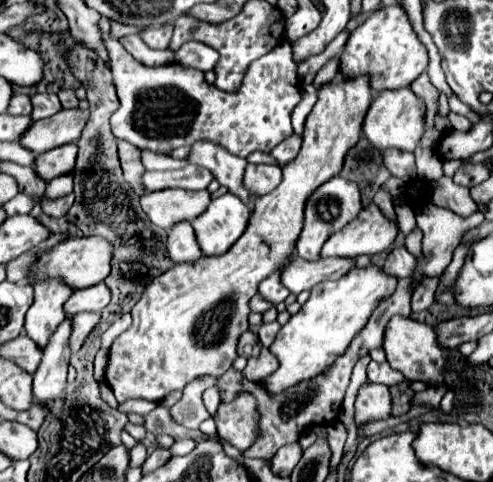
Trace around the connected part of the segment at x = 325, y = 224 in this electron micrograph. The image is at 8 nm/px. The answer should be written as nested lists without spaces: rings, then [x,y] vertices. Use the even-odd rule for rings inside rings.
[[[333,176],[331,180],[321,184],[307,198],[305,224],[303,224],[303,230],[301,230],[301,234],[297,238],[297,244],[295,244],[297,256],[303,258],[303,260],[321,260],[321,248],[329,240],[329,236],[339,232],[351,220],[355,220],[355,216],[361,212],[361,208],[363,206],[361,206],[361,194],[359,194],[357,184],[351,184],[349,180],[345,180],[341,176]]]

